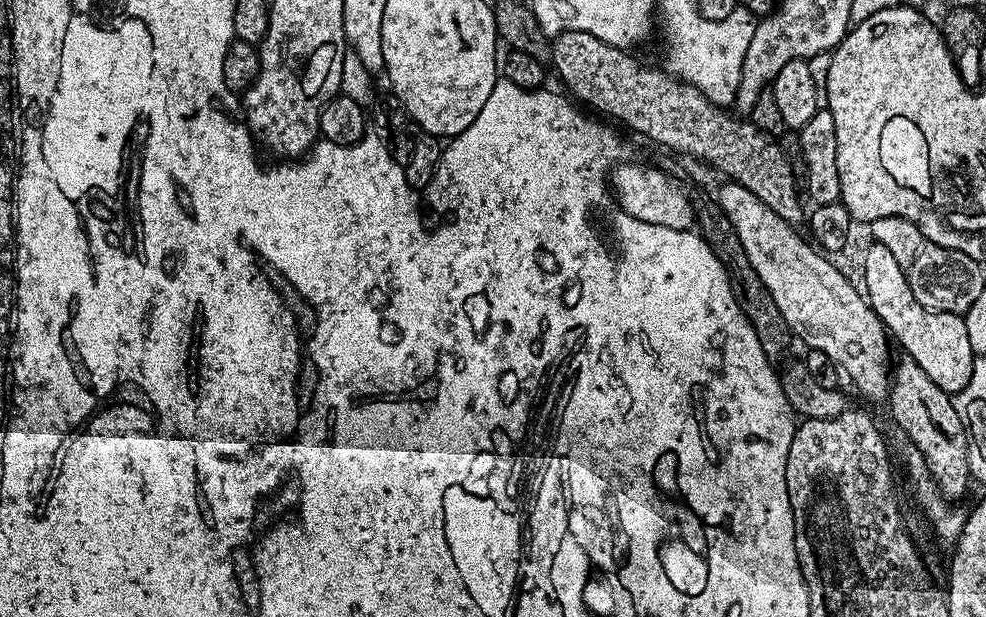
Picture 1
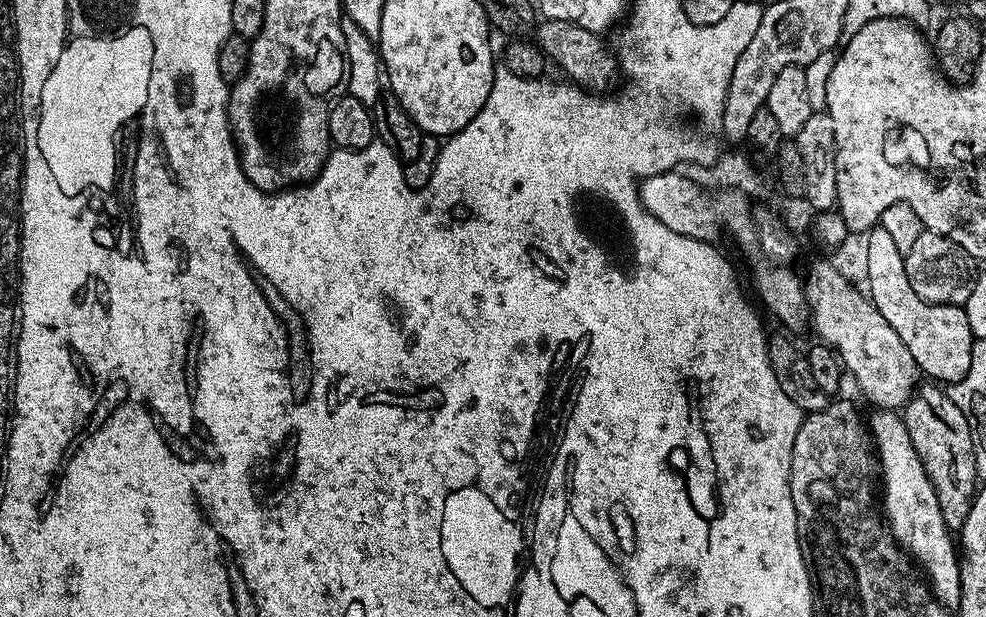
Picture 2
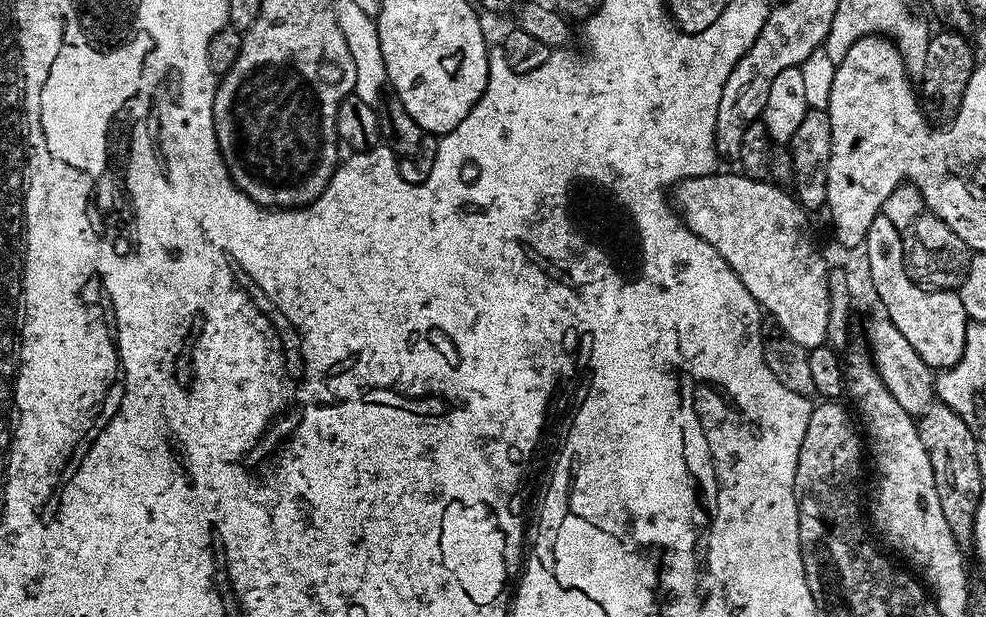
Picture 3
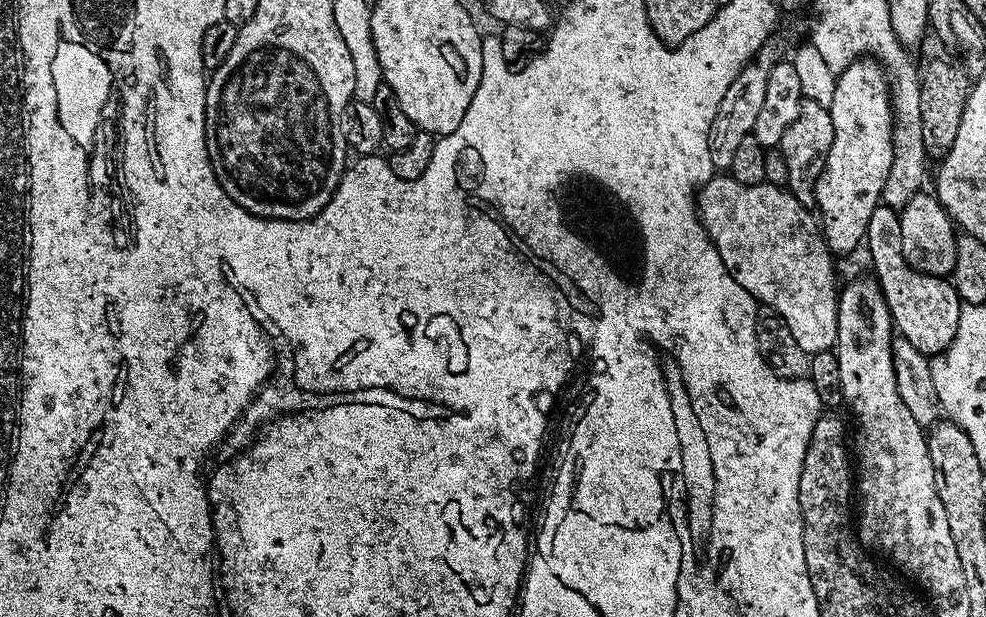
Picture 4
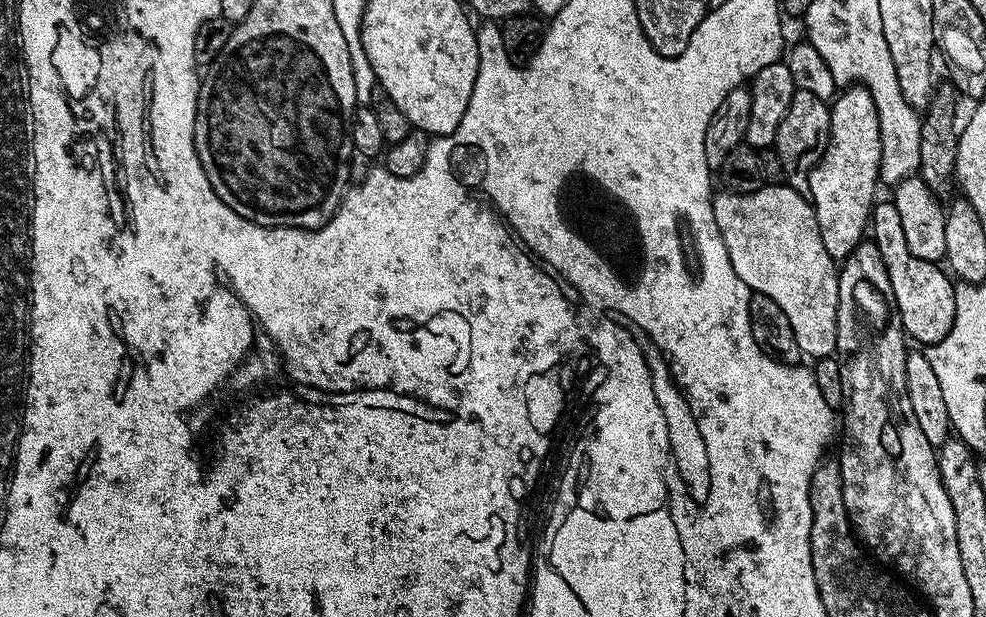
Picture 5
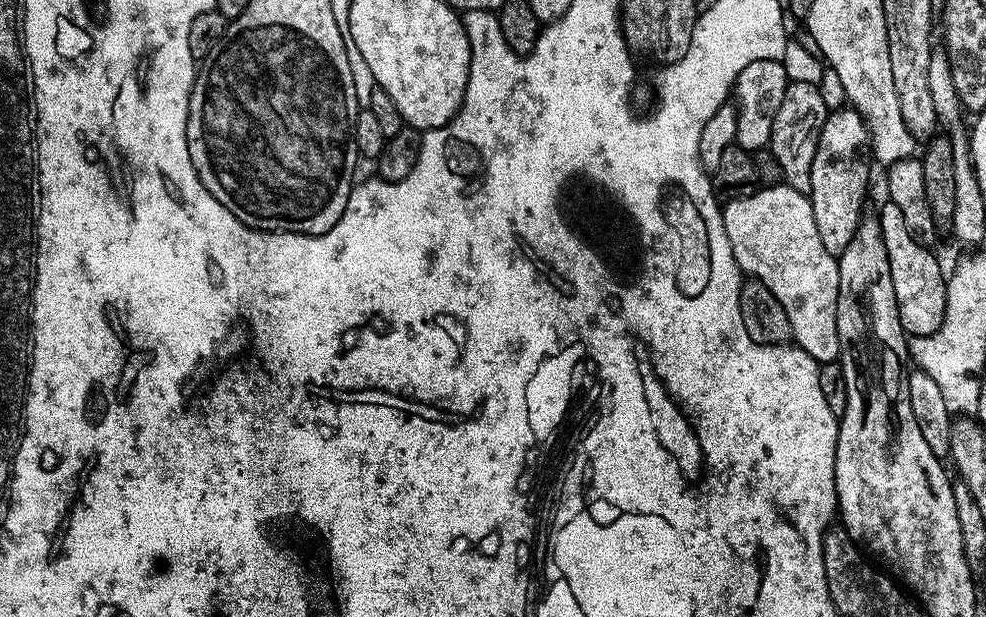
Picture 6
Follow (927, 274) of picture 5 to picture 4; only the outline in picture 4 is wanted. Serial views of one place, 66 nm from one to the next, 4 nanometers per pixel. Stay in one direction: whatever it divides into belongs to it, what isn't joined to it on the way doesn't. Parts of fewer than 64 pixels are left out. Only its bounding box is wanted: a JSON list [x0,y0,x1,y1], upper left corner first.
[867,202,962,358]

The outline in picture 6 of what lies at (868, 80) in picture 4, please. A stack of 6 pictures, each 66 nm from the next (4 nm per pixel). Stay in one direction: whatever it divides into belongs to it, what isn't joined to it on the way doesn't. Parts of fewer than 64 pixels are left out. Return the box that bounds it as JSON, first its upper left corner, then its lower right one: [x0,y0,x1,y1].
[810,106,870,258]

